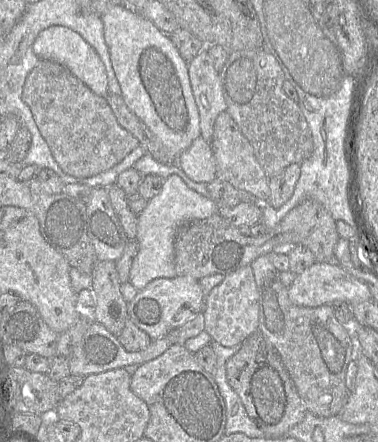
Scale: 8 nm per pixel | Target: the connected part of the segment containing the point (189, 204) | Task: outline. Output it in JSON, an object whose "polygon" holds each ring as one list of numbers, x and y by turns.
{"polygon":[[178,175,168,176,164,180,161,191,148,201,145,209,137,216,137,234,134,240,138,242,139,250,129,275,129,282,135,289,140,291,157,278,175,278,177,273,174,265,174,241,177,229,185,222,206,219,217,212,218,206,213,200,189,188]]}

